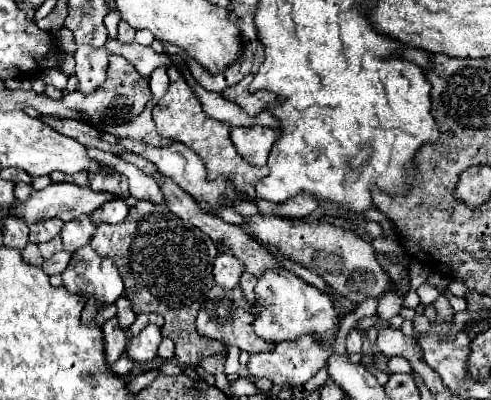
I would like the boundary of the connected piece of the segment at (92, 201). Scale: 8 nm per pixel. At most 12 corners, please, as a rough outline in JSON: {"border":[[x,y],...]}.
{"border":[[52,183],[16,205],[26,223],[90,215],[108,193]]}

